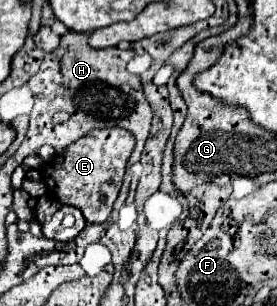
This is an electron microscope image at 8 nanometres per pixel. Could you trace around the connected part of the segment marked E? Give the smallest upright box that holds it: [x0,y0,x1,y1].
[43,126,135,224]

